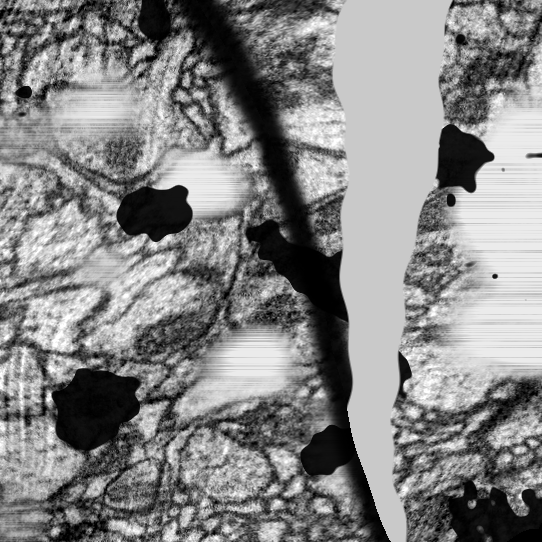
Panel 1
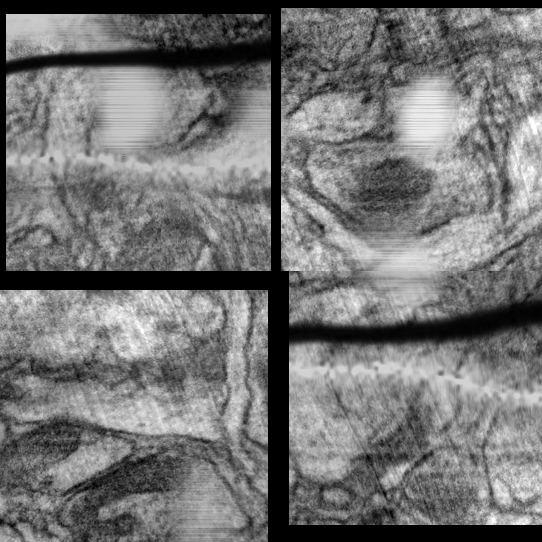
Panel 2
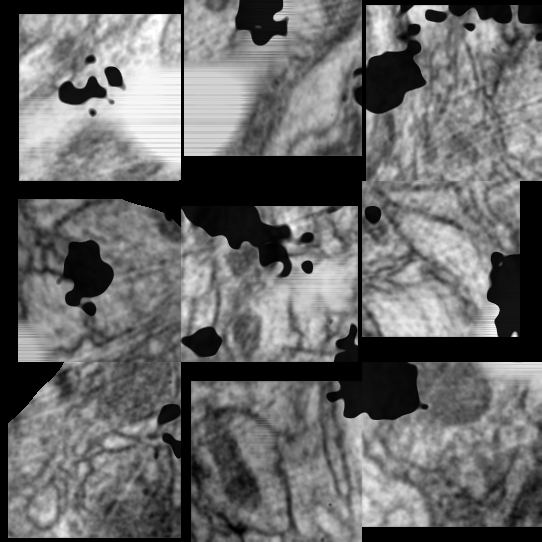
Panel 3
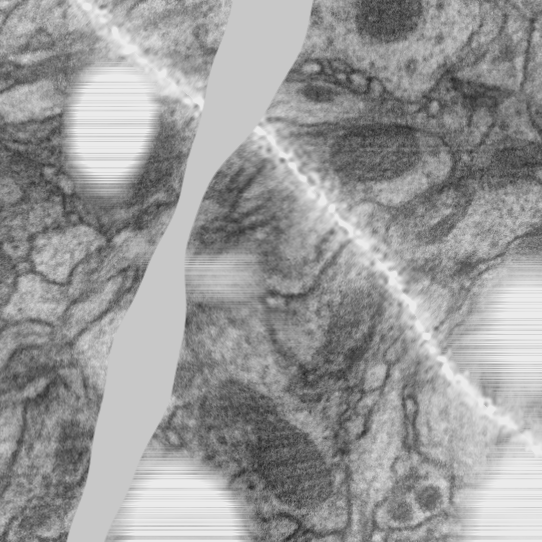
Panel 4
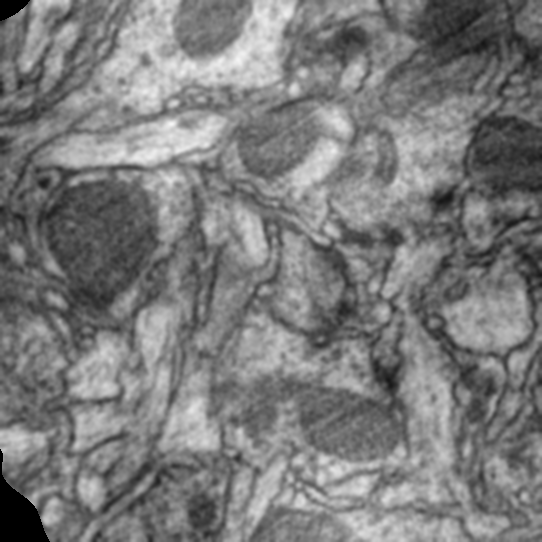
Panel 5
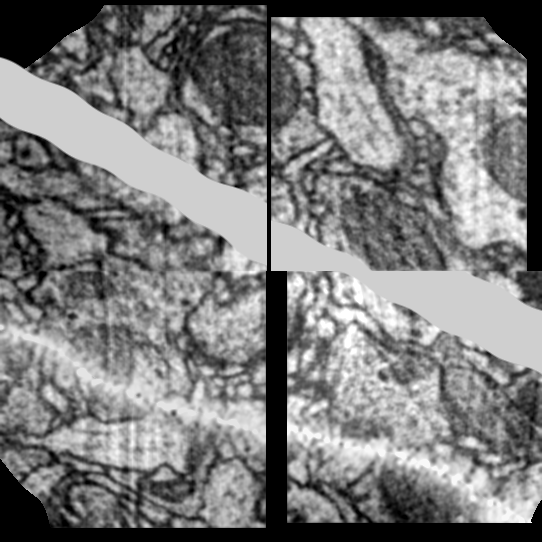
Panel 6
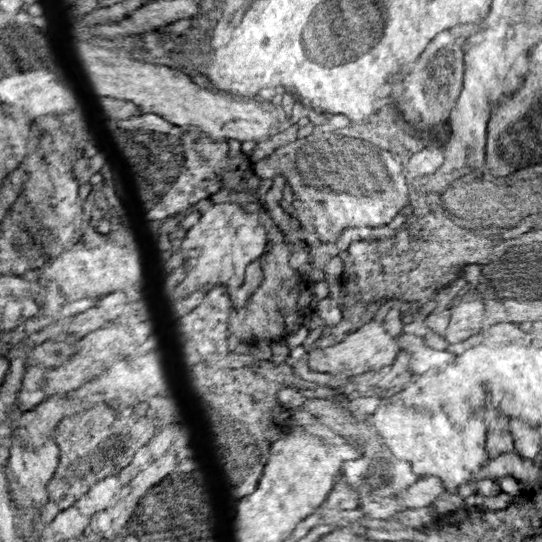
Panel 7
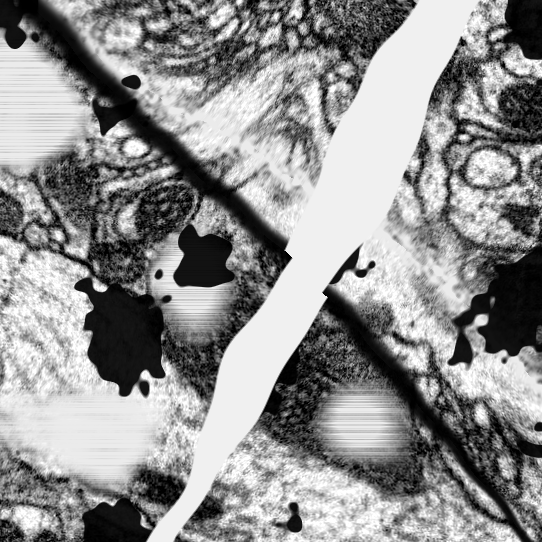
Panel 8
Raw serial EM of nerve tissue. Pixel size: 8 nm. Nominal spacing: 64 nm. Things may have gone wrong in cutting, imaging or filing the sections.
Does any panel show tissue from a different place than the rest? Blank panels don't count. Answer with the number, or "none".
8

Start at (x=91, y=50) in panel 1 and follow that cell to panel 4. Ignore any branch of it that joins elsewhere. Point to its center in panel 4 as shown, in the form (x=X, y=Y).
(x=35, y=102)

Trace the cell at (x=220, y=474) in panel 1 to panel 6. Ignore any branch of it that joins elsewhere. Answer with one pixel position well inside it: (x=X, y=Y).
(x=62, y=374)

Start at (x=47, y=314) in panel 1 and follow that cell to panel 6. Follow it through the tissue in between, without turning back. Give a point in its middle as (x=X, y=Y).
(x=96, y=82)

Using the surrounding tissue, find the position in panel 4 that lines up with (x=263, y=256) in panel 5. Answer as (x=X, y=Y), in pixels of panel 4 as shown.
(x=300, y=266)

